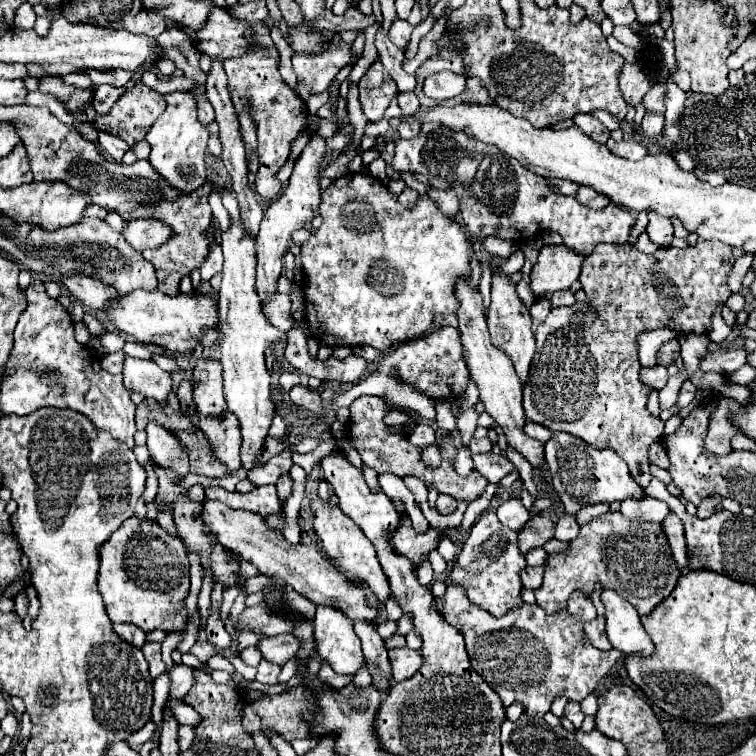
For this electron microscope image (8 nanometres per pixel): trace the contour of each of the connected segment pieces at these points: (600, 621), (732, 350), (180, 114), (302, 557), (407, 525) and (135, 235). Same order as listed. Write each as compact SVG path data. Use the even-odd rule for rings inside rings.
M597 616L595 620L585 622L585 634L595 648L599 648L599 650L611 650L613 648L607 634L605 634L605 618L603 616Z
M737 336L733 340L733 344L729 348L725 348L723 352L707 352L703 358L701 358L701 364L699 364L699 370L703 372L717 372L721 376L727 376L731 372L735 372L737 368L741 368L745 362L747 362L747 352L743 348L743 338Z
M173 92L165 96L167 110L147 132L147 142L151 144L149 164L163 176L175 190L181 194L191 194L195 188L201 188L207 182L205 170L205 148L209 132L197 118L197 104L191 92Z
M205 500L203 506L205 508L203 508L201 518L207 526L211 526L211 532L215 532L219 536L219 542L223 546L235 550L243 560L251 560L259 568L261 574L285 578L289 582L289 586L295 592L299 592L301 596L305 596L307 600L311 600L315 604L327 604L327 606L339 608L351 620L363 620L363 622L377 624L375 622L377 610L369 608L365 590L359 588L347 576L343 576L343 572L339 572L331 564L331 560L327 560L327 556L317 548L317 544L309 544L309 546L289 544L283 538L283 534L279 532L279 528L267 528L265 518L257 512L233 510L219 500Z
M399 512L399 524L395 532L391 532L391 546L401 556L407 556L407 560L411 560L415 568L419 568L423 560L427 560L431 550L437 550L439 540L441 540L439 530L429 528L425 534L419 534L415 532L409 516L405 512Z
M133 220L127 222L127 228L123 230L125 240L137 250L143 252L145 248L159 248L173 236L173 228L163 224L161 220Z

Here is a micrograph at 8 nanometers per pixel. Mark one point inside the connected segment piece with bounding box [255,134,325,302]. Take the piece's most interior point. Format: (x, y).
(290, 211)

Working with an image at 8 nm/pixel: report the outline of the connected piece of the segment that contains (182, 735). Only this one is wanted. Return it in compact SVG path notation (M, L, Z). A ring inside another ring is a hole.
M179 726L177 728L177 744L179 744L179 750L187 750L191 746L195 738L195 728L193 726Z

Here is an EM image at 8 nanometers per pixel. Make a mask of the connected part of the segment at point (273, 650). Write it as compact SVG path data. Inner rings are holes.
M279 634L279 636L259 640L259 644L255 648L261 652L263 660L285 666L285 662L289 658L293 658L295 652L299 650L299 644L301 642L293 634Z

